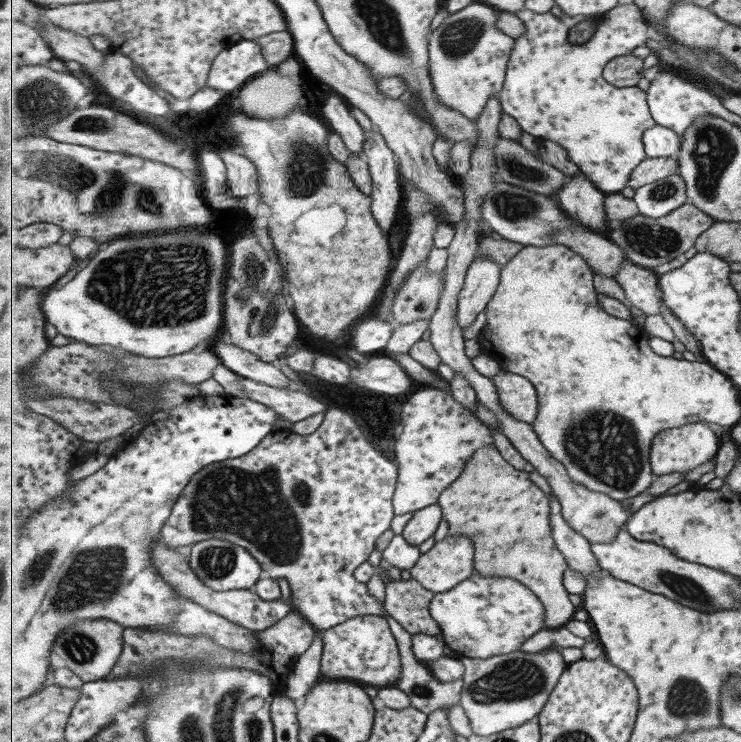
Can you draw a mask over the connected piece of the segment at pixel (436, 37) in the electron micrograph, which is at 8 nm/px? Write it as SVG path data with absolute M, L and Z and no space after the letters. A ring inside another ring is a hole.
M477 1L456 13L449 13L443 24L430 35L430 76L440 102L478 121L489 99L502 93L509 60L512 59L516 38L498 27L500 11Z

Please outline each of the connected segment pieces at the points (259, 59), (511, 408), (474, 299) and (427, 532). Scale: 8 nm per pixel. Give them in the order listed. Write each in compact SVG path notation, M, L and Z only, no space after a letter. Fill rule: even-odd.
M240 41L239 44L231 46L231 49L221 50L215 56L206 85L225 94L231 94L251 77L269 68L257 42Z
M503 368L492 379L504 410L517 420L533 425L540 411L540 401L536 386L528 377Z
M478 258L469 268L457 311L457 322L463 332L473 328L477 316L486 310L491 299L495 297L501 283L502 268L497 262L485 258Z
M432 504L414 513L414 518L409 521L403 536L413 546L421 546L437 532L443 518L443 509L440 504Z

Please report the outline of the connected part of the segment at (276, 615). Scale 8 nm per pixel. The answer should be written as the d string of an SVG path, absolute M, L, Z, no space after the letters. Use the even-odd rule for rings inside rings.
M162 536L158 538L156 546L152 548L152 563L159 569L161 576L173 586L175 592L179 592L181 596L199 603L211 612L220 614L253 631L264 631L269 627L273 627L277 623L282 622L290 611L293 610L291 601L286 601L284 596L279 600L268 601L252 589L221 592L213 590L210 586L203 584L203 581L190 567L190 563L185 562L183 555L175 552L175 549L168 547L164 543Z

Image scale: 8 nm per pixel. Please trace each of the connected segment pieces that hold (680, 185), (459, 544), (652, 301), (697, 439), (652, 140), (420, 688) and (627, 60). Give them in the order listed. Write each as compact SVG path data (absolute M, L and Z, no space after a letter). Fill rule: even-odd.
M677 173L636 189L633 200L638 204L640 214L654 219L670 215L690 198L684 178Z
M447 535L435 543L429 552L423 553L410 572L413 579L418 580L427 590L435 594L451 591L476 573L475 543L469 536Z
M625 260L615 275L615 280L639 310L643 310L647 315L661 314L662 298L659 296L658 274Z
M707 422L686 424L679 428L668 428L660 432L653 441L650 460L652 472L657 476L673 472L689 472L694 468L712 463L720 451L721 437L717 436Z
M656 124L645 131L644 145L651 158L673 158L680 156L683 136L665 126Z
M386 612L384 619L389 621L389 629L395 635L395 638L399 641L399 654L401 654L401 666L403 666L403 672L401 672L401 678L397 680L396 686L403 692L407 692L411 697L412 706L421 709L423 712L431 714L436 710L447 710L456 704L461 704L462 694L464 689L464 681L456 680L455 682L441 682L430 669L429 662L425 663L418 660L413 654L412 640L414 635L409 634L402 624L399 624L390 614Z
M633 54L617 57L604 70L604 79L619 88L636 87L643 76L645 62Z

